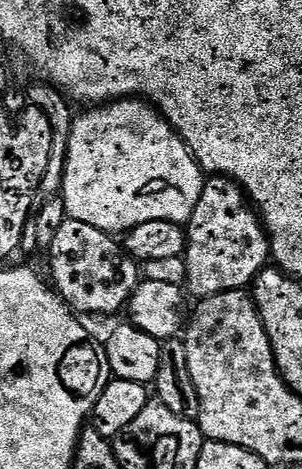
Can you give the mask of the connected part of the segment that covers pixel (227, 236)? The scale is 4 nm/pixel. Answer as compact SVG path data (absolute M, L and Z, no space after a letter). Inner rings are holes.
M210 177L203 188L199 204L195 204L195 212L187 223L183 263L185 262L185 278L189 281L188 293L197 294L196 297L202 299L215 296L219 292L245 290L266 269L270 258L269 235L265 233L264 225L245 191L231 178Z

